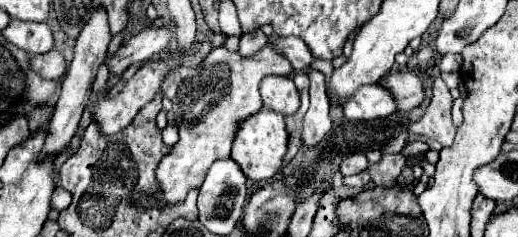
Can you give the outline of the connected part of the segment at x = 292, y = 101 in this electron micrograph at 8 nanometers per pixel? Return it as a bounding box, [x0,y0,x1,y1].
[260,77,300,115]

